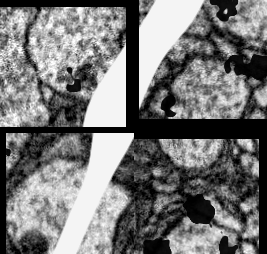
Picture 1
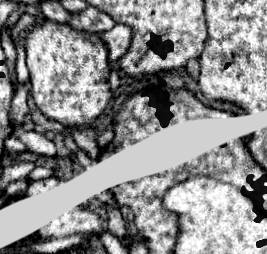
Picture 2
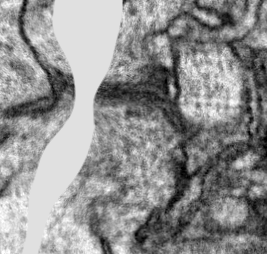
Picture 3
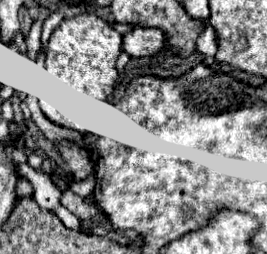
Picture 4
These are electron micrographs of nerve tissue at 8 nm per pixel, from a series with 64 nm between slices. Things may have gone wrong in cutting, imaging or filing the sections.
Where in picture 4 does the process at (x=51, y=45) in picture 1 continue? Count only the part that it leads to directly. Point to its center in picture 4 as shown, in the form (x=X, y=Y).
(x=138, y=3)

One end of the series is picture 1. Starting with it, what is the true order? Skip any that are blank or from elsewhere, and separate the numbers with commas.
1, 2, 3, 4

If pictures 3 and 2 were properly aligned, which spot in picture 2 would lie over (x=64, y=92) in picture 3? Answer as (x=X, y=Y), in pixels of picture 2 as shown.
(x=188, y=77)

